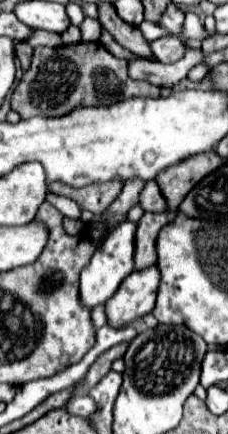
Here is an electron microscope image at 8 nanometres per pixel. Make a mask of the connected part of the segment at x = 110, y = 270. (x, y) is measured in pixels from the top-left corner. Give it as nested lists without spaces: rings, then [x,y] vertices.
[[[125,219],[115,229],[111,229],[101,243],[101,247],[95,251],[91,263],[81,271],[81,303],[89,309],[95,309],[97,305],[103,305],[121,285],[121,281],[135,269],[133,267],[133,235],[135,235],[137,223]]]

